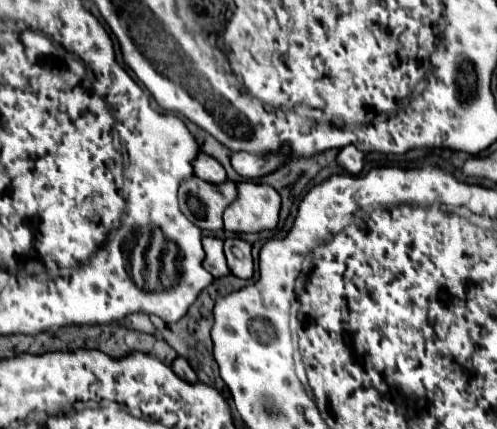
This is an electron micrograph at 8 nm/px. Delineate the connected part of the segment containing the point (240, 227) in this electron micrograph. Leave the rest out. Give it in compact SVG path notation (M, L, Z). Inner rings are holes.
M241 181L237 185L235 201L225 209L225 231L231 233L257 233L275 229L281 209L279 193L265 183Z

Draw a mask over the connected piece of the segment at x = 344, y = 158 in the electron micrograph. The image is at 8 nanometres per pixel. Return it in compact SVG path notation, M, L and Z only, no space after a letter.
M347 145L347 147L341 149L337 161L339 161L339 165L345 171L349 171L349 173L355 175L355 173L359 173L363 169L363 157L365 157L365 153L359 151L355 145Z

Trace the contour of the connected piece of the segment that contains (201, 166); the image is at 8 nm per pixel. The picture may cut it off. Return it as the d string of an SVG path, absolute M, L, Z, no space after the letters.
M203 151L197 153L197 157L195 157L195 161L191 165L193 165L193 173L199 179L207 181L207 183L223 183L223 181L227 181L227 173L221 167L221 163L217 159L213 159L211 155L203 153Z

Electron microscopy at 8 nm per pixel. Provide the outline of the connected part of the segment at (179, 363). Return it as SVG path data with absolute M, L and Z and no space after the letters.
M177 357L177 359L173 361L171 369L173 369L173 371L175 371L175 375L177 375L177 377L181 377L183 381L187 381L187 383L197 383L197 375L195 375L195 371L191 369L191 365L187 363L187 359Z

